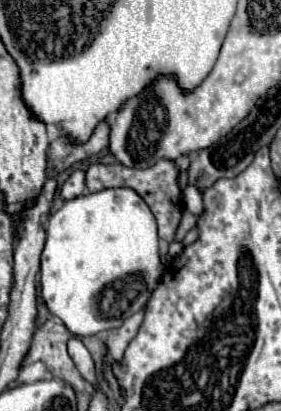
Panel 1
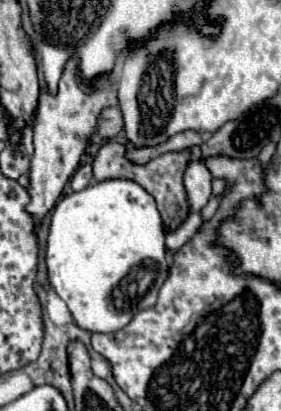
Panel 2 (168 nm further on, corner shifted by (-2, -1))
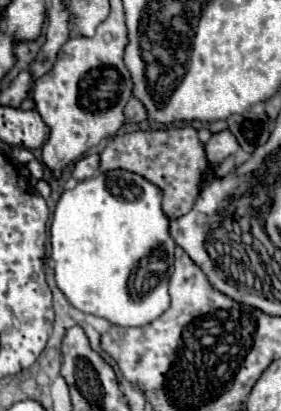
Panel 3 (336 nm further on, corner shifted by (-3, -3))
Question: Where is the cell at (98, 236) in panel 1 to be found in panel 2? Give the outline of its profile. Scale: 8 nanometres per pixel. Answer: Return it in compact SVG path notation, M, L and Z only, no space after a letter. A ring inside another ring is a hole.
M123 178L95 182L85 190L71 192L53 208L51 214L47 270L53 290L65 300L77 326L89 332L117 332L125 328L139 310L157 302L157 292L169 272L165 228L155 198L137 182Z

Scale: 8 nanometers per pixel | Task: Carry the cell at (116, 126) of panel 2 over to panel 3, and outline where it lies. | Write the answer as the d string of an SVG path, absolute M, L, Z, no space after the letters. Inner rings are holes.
M130 98L126 108L124 108L124 118L126 118L126 122L138 124L138 122L146 120L146 110L144 110L144 106L136 98Z

